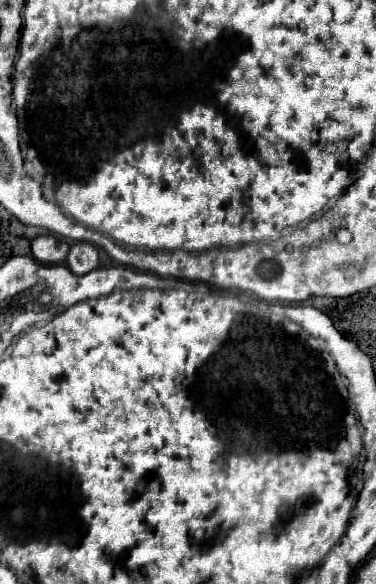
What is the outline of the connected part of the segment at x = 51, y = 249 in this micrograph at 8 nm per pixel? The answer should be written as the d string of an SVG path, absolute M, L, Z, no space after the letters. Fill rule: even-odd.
M41 235L33 239L31 249L33 249L33 257L41 263L63 263L71 245L65 239L53 235Z

